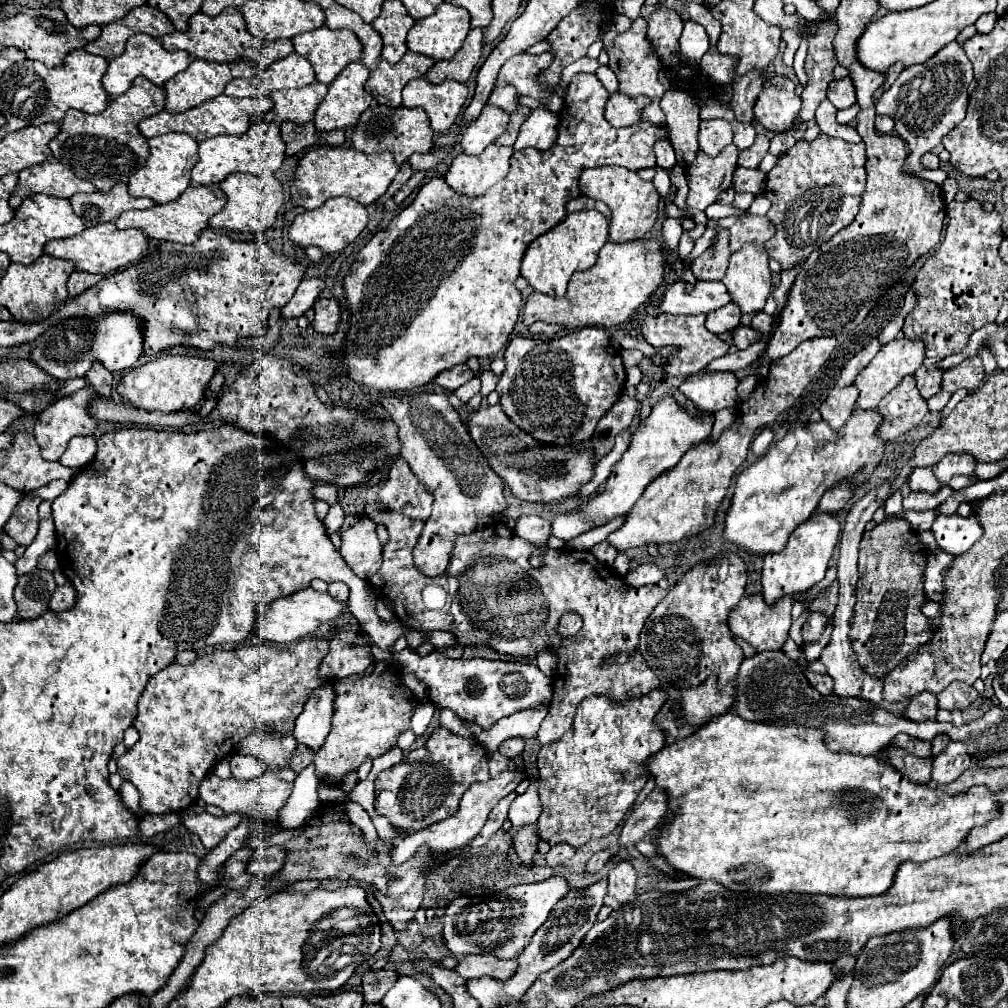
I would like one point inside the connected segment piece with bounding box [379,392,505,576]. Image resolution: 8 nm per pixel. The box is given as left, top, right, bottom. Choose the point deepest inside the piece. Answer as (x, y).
(436, 444)

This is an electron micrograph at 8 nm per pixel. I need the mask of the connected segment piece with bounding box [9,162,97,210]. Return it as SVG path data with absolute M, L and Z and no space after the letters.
M43 162L39 166L31 166L27 170L19 172L19 184L15 186L9 204L13 210L19 208L19 204L33 194L49 194L55 198L71 198L77 192L95 192L97 188L77 178L69 168L65 168L59 162Z

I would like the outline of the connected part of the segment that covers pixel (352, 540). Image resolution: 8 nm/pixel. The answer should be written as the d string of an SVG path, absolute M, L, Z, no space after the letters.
M361 518L357 524L341 532L339 554L353 570L355 576L369 580L381 568L383 546L375 532L377 524L369 518Z

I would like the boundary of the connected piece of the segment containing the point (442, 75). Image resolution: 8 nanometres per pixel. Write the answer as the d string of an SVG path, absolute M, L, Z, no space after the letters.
M473 28L469 32L469 36L465 38L461 50L451 58L451 60L443 60L437 62L429 72L427 72L427 80L429 82L443 82L443 80L457 80L457 82L467 82L471 72L475 70L479 58L483 52L483 30L481 28Z

